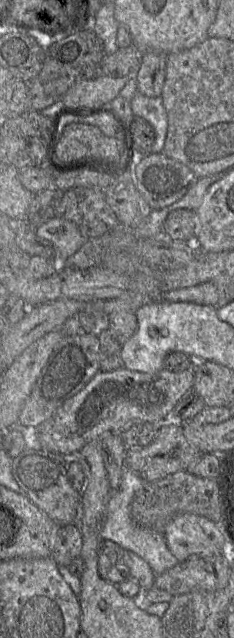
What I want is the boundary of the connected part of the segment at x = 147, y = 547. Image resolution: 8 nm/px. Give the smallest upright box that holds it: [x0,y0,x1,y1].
[101,468,179,574]

